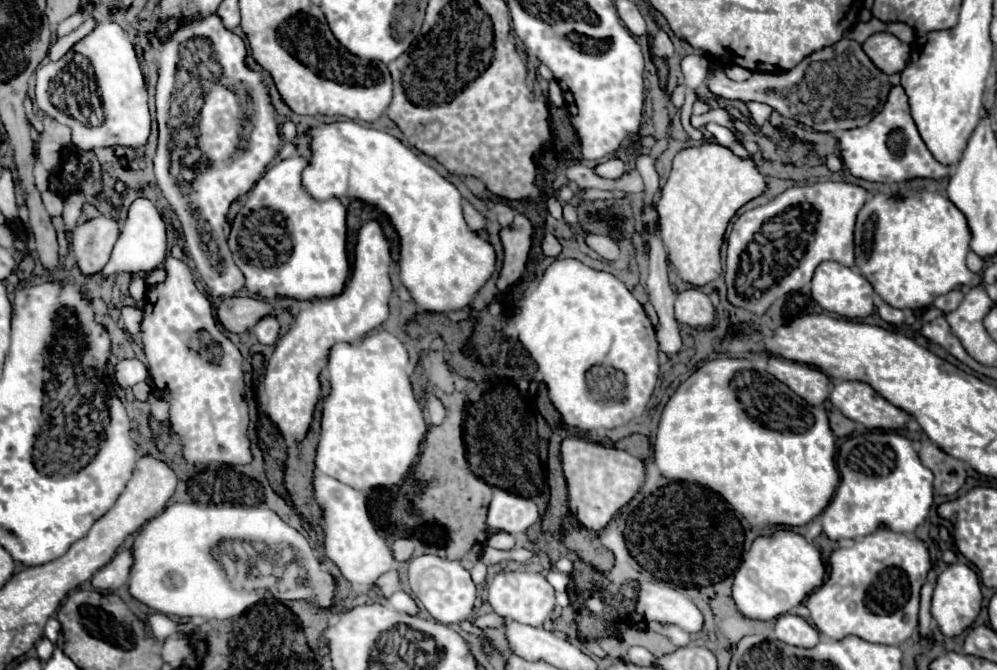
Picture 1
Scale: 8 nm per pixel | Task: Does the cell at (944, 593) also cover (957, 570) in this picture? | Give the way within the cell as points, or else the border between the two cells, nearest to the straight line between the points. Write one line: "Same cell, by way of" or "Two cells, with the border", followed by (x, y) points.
Same cell, by way of (955, 589), (961, 582)

